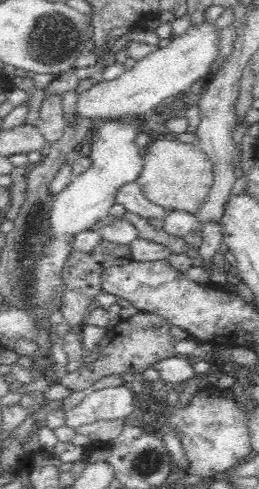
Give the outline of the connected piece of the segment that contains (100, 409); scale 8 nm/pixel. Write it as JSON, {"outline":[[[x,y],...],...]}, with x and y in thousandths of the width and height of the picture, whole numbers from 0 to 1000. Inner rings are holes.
{"outline":[[[483,787],[351,800],[320,820],[255,840],[251,869],[301,883],[317,869],[479,859],[517,838],[517,804]]]}

